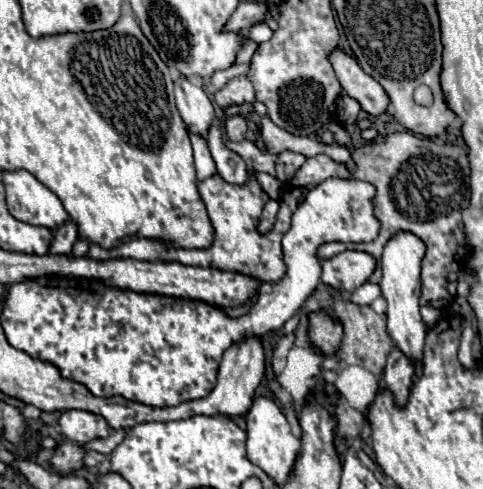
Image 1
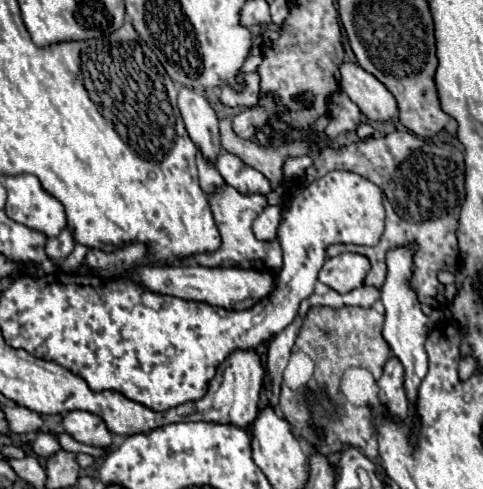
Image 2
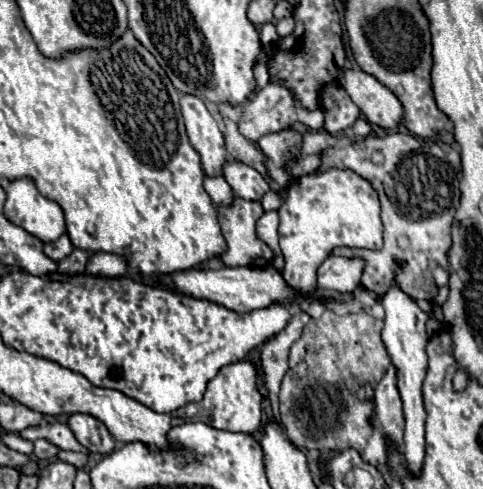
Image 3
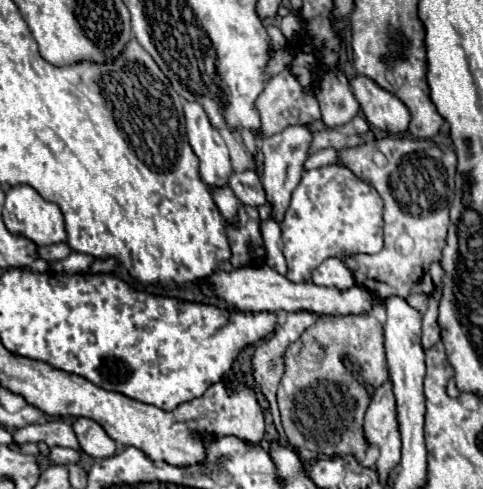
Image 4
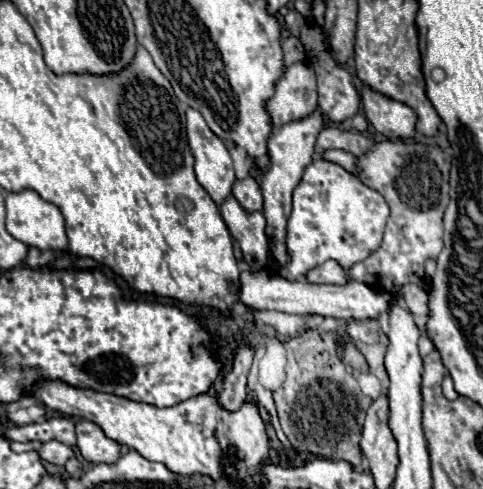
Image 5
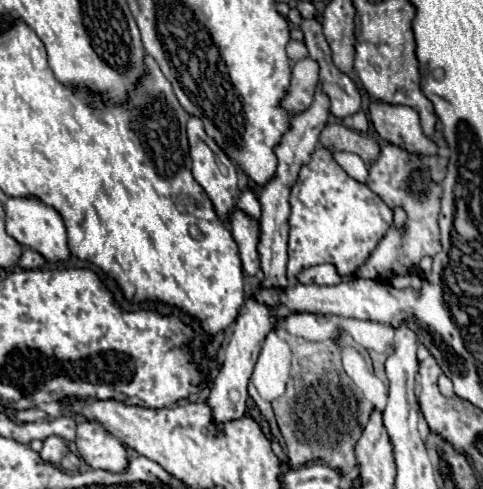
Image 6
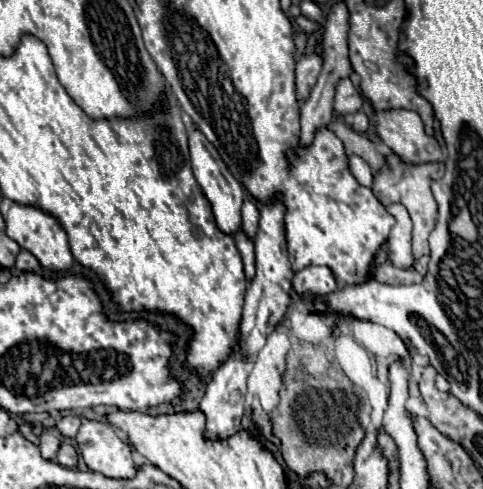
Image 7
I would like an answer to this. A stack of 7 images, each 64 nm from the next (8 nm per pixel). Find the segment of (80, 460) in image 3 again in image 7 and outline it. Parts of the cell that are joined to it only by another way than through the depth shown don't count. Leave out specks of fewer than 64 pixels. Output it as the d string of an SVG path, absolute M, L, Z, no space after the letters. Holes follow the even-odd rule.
M52 430L42 432L42 436L40 436L40 452L42 452L42 456L46 460L54 460L56 452L60 448L60 442L62 442L60 436L56 436Z

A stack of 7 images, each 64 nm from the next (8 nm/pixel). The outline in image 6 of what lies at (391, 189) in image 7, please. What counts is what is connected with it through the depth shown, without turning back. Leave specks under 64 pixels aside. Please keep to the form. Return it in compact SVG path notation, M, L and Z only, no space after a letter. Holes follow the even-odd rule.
M386 144L380 148L378 158L368 168L366 186L376 192L390 208L402 208L406 212L406 226L390 226L370 258L358 268L358 278L388 282L392 276L412 276L420 274L420 260L424 256L434 256L440 252L440 182L446 176L446 158L440 156L418 156L400 146Z

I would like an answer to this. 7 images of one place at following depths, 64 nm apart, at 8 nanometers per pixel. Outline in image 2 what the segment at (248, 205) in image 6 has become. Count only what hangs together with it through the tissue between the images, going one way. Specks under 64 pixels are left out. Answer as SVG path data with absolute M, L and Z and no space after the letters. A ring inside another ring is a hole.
M226 150L218 154L216 168L222 174L224 182L234 186L238 192L260 192L260 194L272 192L272 184L264 174L246 166L238 156Z

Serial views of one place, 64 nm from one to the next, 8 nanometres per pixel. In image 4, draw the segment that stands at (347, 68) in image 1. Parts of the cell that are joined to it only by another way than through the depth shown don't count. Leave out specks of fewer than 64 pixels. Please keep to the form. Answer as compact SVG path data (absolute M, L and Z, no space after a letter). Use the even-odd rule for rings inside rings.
M356 74L350 80L350 90L372 126L390 134L404 132L408 128L410 122L408 108L392 92L380 88L368 76Z

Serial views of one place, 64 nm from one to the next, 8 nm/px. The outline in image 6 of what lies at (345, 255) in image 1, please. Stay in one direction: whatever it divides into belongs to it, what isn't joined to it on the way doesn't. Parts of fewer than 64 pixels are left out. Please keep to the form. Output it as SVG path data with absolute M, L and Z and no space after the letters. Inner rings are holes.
M318 264L318 266L306 268L298 276L298 282L302 282L302 284L328 284L328 286L332 286L332 284L340 284L342 276L338 274L334 264Z

